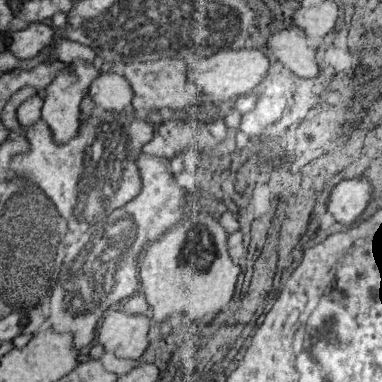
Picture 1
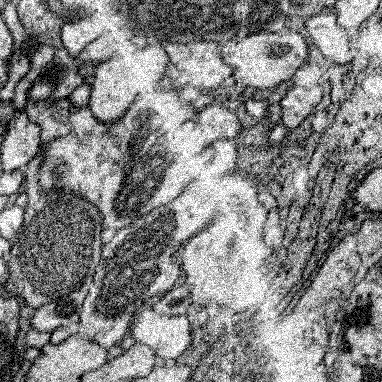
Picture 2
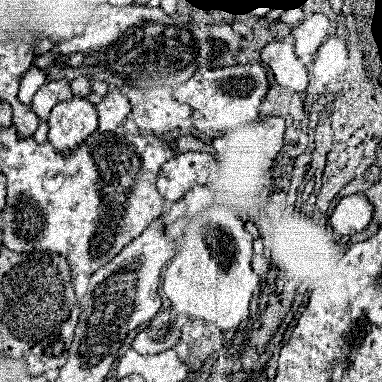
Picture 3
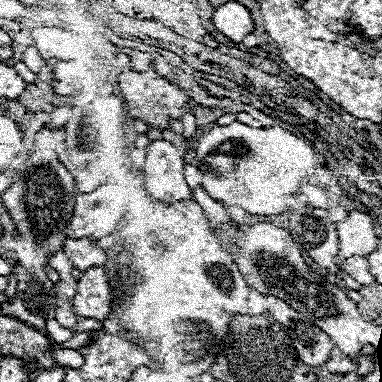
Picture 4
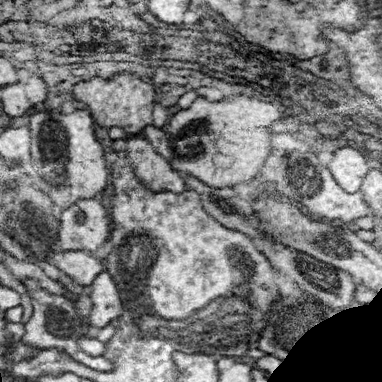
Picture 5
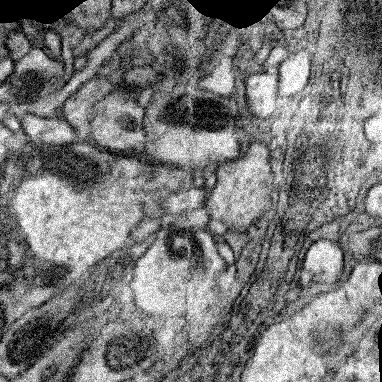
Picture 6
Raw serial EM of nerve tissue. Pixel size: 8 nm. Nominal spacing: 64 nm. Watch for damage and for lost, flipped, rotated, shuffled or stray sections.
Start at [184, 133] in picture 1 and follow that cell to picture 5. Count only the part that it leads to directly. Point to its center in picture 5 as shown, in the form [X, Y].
[155, 171]

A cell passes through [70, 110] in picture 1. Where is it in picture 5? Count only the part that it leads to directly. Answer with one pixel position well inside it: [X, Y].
[106, 305]

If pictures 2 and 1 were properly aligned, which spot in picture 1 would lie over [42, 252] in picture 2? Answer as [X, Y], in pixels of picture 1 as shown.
[0, 261]

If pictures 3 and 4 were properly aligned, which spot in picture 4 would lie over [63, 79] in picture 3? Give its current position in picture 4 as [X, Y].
[52, 292]

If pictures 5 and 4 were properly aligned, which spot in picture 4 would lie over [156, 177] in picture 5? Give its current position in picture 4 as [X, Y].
[170, 184]

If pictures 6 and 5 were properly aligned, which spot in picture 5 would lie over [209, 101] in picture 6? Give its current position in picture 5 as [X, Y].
[40, 150]

